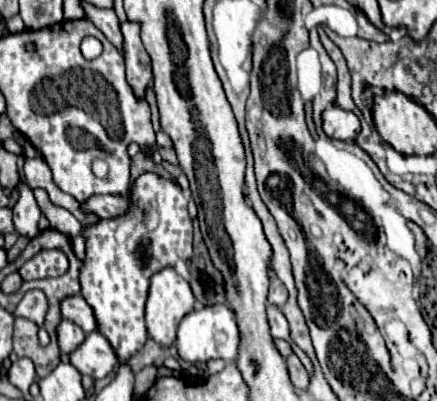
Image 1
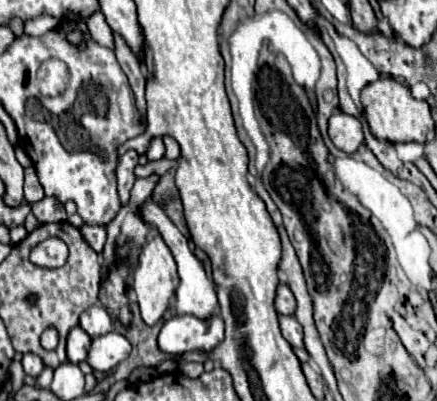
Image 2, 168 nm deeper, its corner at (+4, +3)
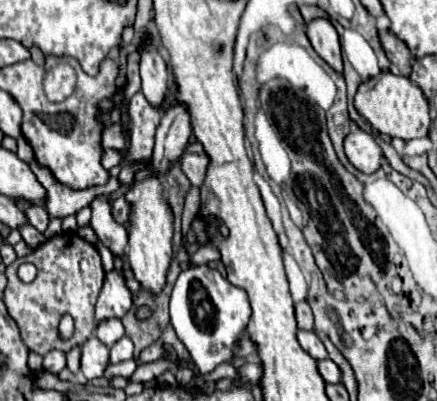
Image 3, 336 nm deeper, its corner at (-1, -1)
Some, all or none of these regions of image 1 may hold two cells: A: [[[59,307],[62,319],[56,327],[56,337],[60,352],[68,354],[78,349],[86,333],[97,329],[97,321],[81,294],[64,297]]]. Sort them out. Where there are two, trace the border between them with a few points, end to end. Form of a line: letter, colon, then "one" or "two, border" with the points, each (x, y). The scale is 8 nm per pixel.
A: two, border (62, 318), (72, 320), (85, 333)

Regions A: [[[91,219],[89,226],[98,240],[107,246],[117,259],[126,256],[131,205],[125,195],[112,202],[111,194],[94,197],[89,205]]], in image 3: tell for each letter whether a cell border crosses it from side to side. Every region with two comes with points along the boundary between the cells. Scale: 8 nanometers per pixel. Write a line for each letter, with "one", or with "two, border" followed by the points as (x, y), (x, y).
A: two, border (113, 202), (111, 204), (113, 217), (126, 226)

